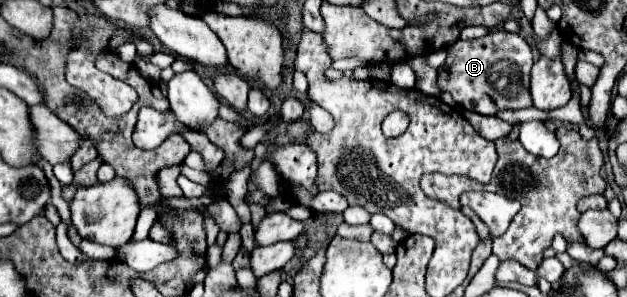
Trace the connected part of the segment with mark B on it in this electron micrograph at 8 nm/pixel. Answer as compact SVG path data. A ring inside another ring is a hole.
M496 30L476 40L456 40L448 48L446 64L438 70L440 92L450 92L454 102L464 110L474 110L492 116L498 110L520 110L532 106L530 98L530 68L532 48L512 32Z

